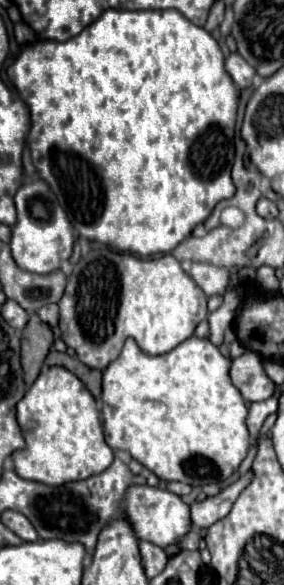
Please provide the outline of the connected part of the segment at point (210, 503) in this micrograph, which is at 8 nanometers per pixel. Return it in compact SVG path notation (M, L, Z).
M251 472L241 476L229 488L221 490L217 496L211 496L211 498L207 498L203 502L193 502L189 506L189 510L191 510L191 524L195 524L197 528L209 528L217 520L225 518L225 514L229 514L233 502L241 494L241 490L249 484L249 478L251 478Z

